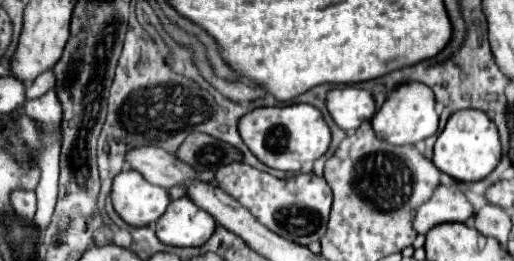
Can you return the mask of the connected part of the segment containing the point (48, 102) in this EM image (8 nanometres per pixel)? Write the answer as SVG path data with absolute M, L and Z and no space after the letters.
M50 88L44 96L40 98L34 98L34 100L28 100L24 104L24 112L28 116L32 116L34 120L40 122L40 126L46 130L46 132L52 132L58 122L62 120L62 106L58 104L58 96L54 92L54 88Z

